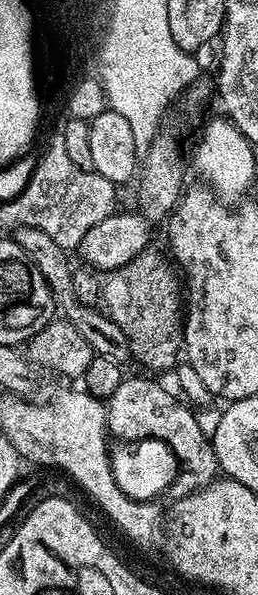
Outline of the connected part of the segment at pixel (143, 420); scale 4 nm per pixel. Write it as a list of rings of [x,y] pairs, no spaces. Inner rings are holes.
[[[131,376],[124,377],[117,392],[113,392],[113,396],[105,402],[107,428],[116,439],[138,442],[140,438],[156,438],[165,440],[165,444],[173,448],[181,469],[175,477],[175,483],[167,489],[166,497],[171,498],[172,503],[179,502],[196,490],[202,490],[214,482],[220,473],[219,461],[211,447],[210,437],[206,433],[203,435],[203,426],[195,419],[194,412],[190,410],[192,407],[186,401],[183,402],[178,402],[161,383],[151,378]]]

